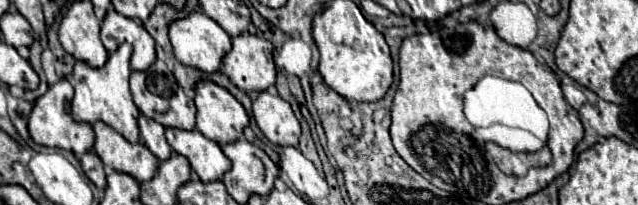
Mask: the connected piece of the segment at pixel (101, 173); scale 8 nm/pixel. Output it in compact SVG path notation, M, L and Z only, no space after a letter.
M87 151L79 157L81 161L81 167L85 171L85 175L97 185L97 189L105 189L105 167L103 167L103 161L93 153L93 151Z

